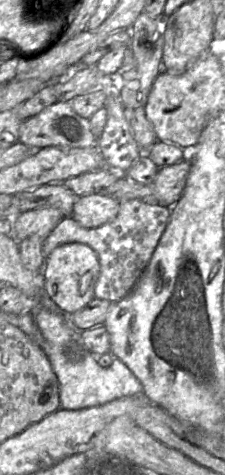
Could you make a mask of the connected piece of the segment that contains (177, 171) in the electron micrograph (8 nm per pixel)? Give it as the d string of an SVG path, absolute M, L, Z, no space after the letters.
M188 160L159 168L152 184L159 204L168 208L174 206L184 191L190 169L191 162Z

